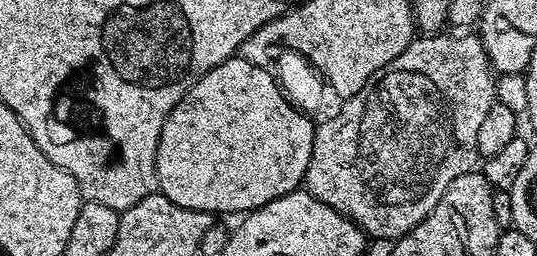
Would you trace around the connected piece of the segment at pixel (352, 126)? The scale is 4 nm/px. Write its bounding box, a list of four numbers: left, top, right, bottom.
[305,34,496,240]

